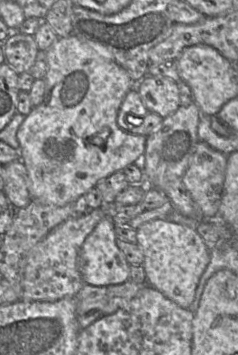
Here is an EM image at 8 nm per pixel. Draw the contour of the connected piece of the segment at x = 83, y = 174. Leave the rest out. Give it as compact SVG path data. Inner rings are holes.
M70 35L68 37L59 37L52 45L45 50L48 69L44 77L45 98L44 101L32 109L32 111L25 116L23 123L17 131L17 139L20 147L18 149L19 158L23 161L27 169L29 178L29 192L33 200L42 204L50 204L56 206L66 206L67 204L75 201L86 192L96 186L96 183L114 172L122 171L127 166L134 164L137 160L141 160L146 148L146 137L142 135L131 134L121 129L117 123L117 116L120 106L127 95L132 90L132 80L130 79L127 71L123 69L107 54L100 51L99 47L90 42L79 39L77 36Z

